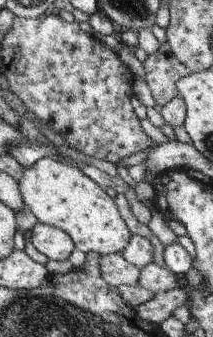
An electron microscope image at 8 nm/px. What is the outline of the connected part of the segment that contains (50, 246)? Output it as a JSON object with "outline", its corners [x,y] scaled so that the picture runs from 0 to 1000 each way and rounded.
{"outline":[[[169,662],[146,688],[146,718],[183,748],[239,772],[315,772],[357,727],[296,680],[211,662]]]}

